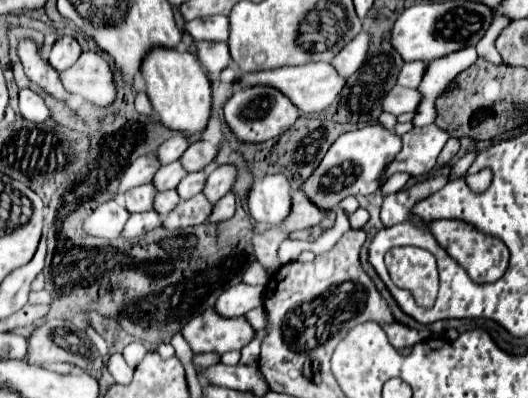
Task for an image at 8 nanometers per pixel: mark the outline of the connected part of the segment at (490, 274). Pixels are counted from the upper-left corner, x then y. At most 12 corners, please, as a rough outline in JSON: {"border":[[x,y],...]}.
{"border":[[460,219],[430,225],[476,283],[506,271],[508,249]]}

